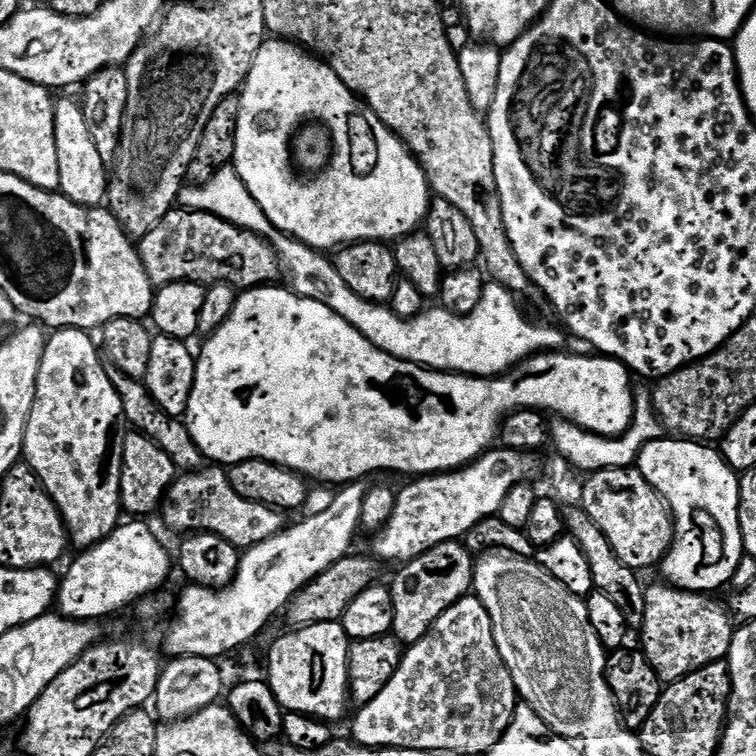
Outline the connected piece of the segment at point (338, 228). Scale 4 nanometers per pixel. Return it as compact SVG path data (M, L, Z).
M279 38L265 39L264 45L258 50L254 58L254 66L250 66L250 74L246 78L244 87L239 93L240 113L238 114L238 134L234 146L234 165L237 174L246 182L246 190L254 194L254 202L262 206L266 218L278 230L287 236L301 240L306 246L317 250L339 250L349 244L365 244L366 242L395 242L404 236L410 236L427 221L428 210L434 199L430 191L428 175L412 152L404 145L392 131L381 122L378 114L368 109L367 104L356 93L334 74L334 70L315 55L309 54L305 49Z

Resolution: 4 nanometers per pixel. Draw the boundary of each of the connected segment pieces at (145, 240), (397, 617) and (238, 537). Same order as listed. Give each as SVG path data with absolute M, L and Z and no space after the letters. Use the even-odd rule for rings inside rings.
M173 208L166 214L166 218L162 218L162 222L158 222L158 226L154 226L154 230L150 230L150 234L139 237L138 247L142 266L146 266L146 274L156 288L174 282L194 282L205 286L233 284L238 290L247 290L275 285L279 281L276 279L279 278L280 272L282 276L280 256L263 236L234 226L214 214L192 212L189 208Z
M448 541L428 548L426 554L403 565L391 581L394 602L394 637L404 646L417 644L426 636L434 622L454 602L467 595L474 584L475 563L471 552L461 541Z
M205 466L199 472L185 472L177 475L176 481L168 487L167 497L162 505L164 512L164 524L173 528L179 534L191 534L193 532L209 532L218 534L218 538L226 538L234 547L247 550L258 546L258 542L266 542L266 538L274 538L286 527L285 513L278 508L267 508L258 502L250 502L250 498L242 498L234 486L230 486L230 478L227 471L220 466Z

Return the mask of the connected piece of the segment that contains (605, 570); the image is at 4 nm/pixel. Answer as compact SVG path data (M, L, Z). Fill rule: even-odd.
M583 506L568 508L564 514L567 535L570 535L582 546L582 554L586 554L586 562L590 562L590 574L592 575L592 586L595 591L607 594L615 604L622 610L626 618L629 629L643 629L646 618L646 587L645 581L640 581L641 573L637 569L626 566L618 554L614 554L614 546L610 546L610 541L606 539L606 534L602 534L602 529L586 514Z

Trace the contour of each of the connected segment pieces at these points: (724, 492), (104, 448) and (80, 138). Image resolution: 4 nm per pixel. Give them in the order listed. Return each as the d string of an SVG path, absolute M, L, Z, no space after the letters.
M661 438L647 444L640 452L638 471L644 475L646 482L650 482L650 486L654 486L672 513L672 544L658 565L659 571L664 571L663 579L685 592L716 594L719 588L726 587L735 578L740 563L746 560L742 530L739 528L741 477L715 447L687 438Z
M61 328L47 337L36 401L24 435L23 459L58 506L71 547L76 550L102 542L122 520L120 487L126 431L122 398L110 382L97 341L95 344L88 336L78 328Z
M56 100L54 110L54 142L58 142L58 178L59 191L75 204L87 208L99 208L107 201L109 165L102 162L102 154L98 154L98 146L94 146L94 138L90 138L90 129L86 127L83 107L72 100Z

